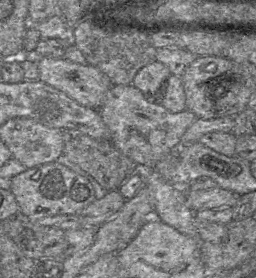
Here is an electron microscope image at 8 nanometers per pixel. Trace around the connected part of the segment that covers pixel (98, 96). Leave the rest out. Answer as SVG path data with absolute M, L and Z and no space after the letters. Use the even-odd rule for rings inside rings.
M43 57L37 63L39 80L64 92L82 106L99 110L113 86L106 74L90 64Z

